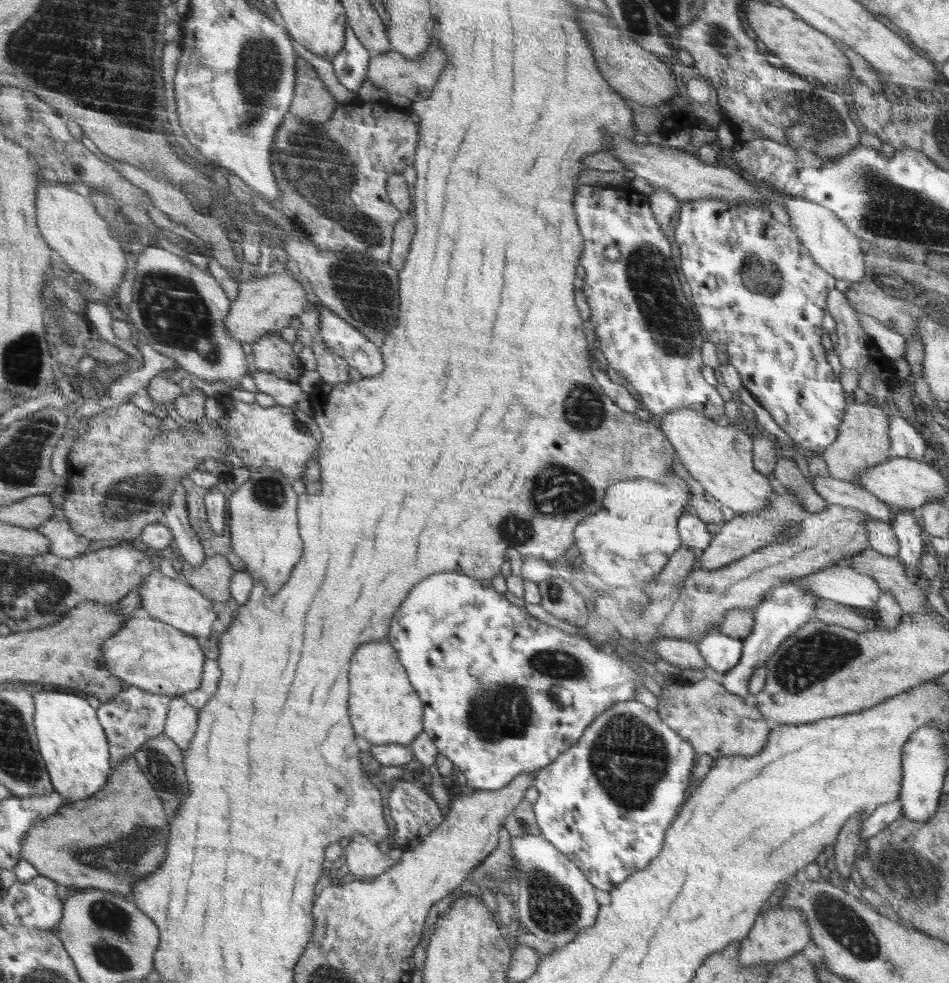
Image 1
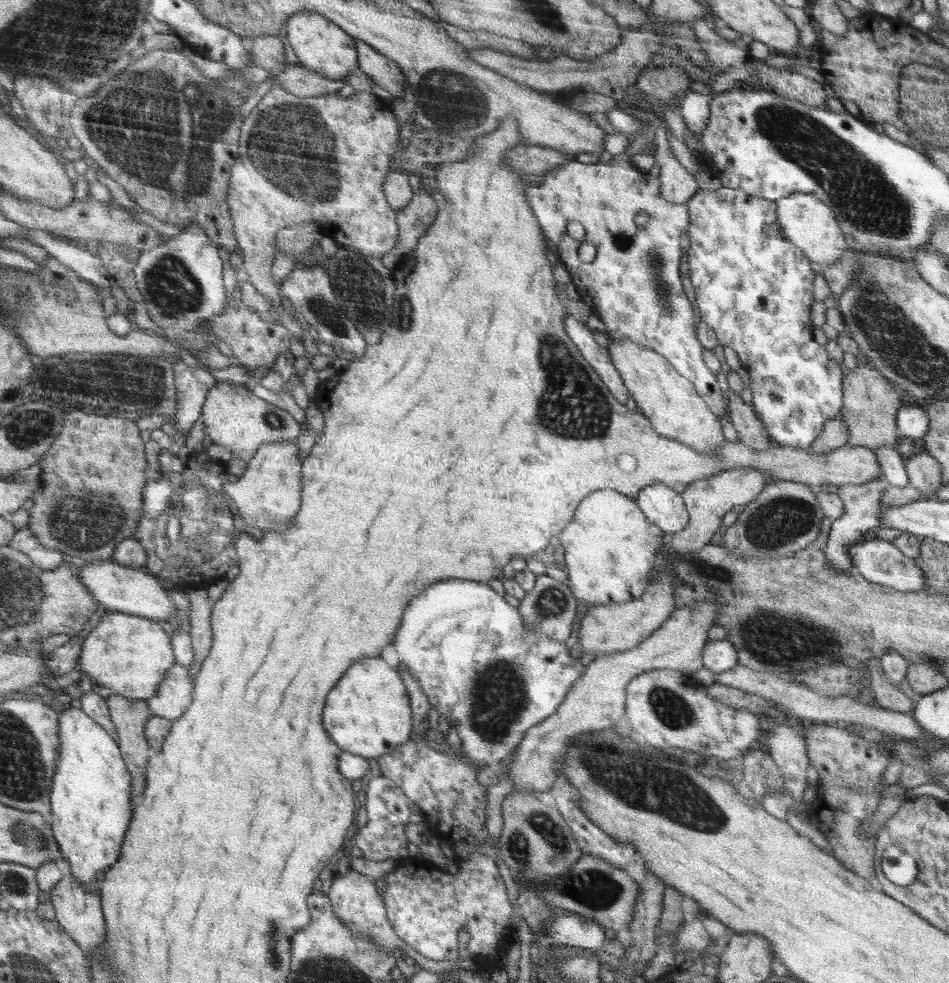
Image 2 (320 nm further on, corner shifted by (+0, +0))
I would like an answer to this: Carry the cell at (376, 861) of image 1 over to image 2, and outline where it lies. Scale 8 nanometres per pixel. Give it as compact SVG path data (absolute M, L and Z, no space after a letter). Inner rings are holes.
M345 868L332 883L328 897L332 902L334 913L338 918L341 918L341 922L344 922L345 926L349 927L349 930L353 930L353 934L373 938L384 951L394 952L396 948L404 946L404 942L400 938L396 938L396 932L390 926L387 908L384 908L372 880L368 880L366 875L362 875L362 873L351 868Z

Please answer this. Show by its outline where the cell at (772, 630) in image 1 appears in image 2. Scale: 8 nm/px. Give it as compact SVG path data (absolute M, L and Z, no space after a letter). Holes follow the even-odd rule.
M884 474L880 478L874 478L872 482L864 482L862 486L846 485L837 488L836 493L842 499L843 513L831 522L828 544L825 548L827 561L841 571L850 570L853 567L847 548L858 541L864 541L871 536L872 531L879 526L877 516L881 510L881 498L886 491Z

